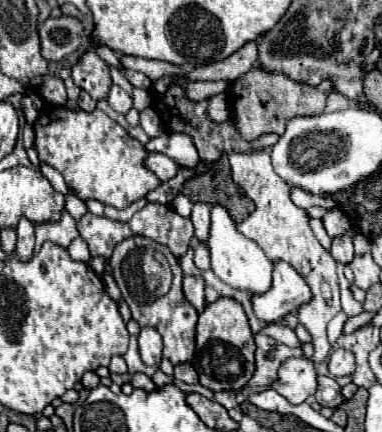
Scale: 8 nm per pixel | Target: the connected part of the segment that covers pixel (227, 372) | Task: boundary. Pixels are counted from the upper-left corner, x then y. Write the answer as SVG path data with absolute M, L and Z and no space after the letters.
M219 298L217 302L207 304L199 314L197 350L193 358L193 368L199 374L199 384L213 392L245 388L255 372L255 348L257 346L249 328L247 314L237 300Z

